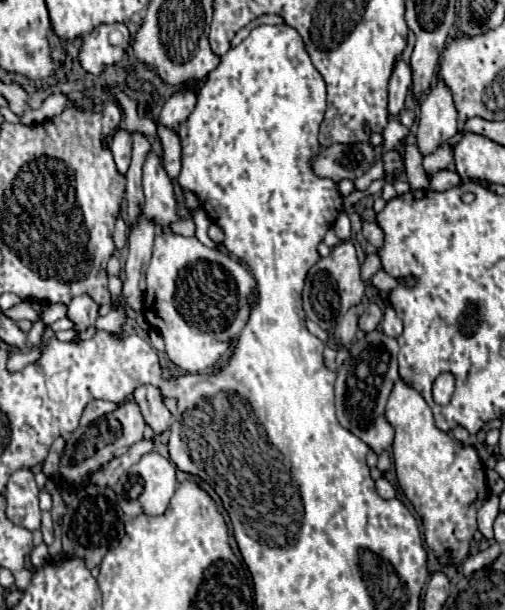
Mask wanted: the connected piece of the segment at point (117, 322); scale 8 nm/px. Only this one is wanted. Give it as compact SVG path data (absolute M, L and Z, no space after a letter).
M113 309L111 313L97 317L95 327L96 329L109 331L109 333L119 333L119 331L121 331L121 327L123 327L123 323L125 323L125 315L123 315L121 311L115 311L115 309Z

